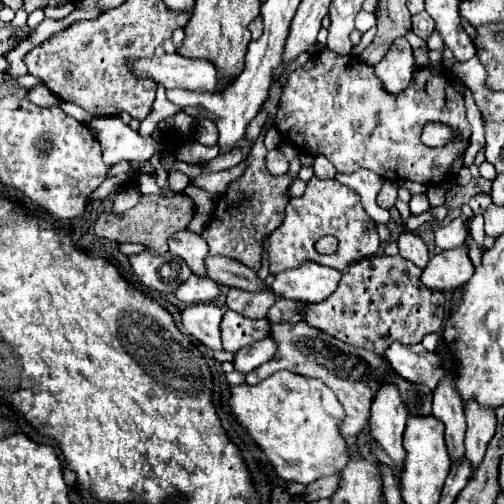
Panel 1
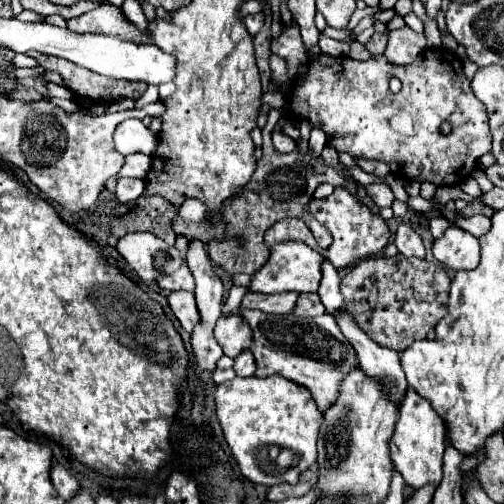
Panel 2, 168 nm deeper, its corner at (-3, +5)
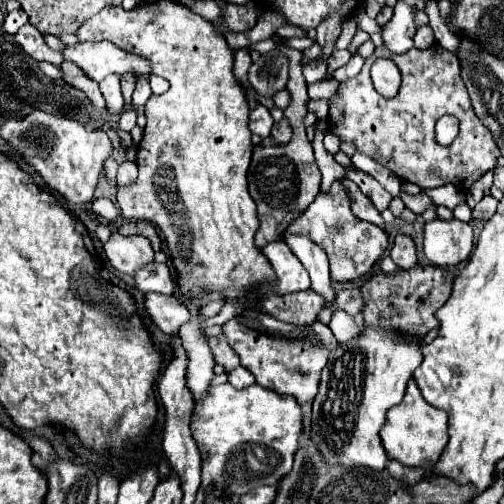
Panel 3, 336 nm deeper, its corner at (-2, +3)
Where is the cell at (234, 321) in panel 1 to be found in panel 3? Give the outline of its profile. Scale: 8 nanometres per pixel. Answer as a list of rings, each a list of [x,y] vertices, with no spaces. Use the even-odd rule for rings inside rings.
[[[218,335],[218,337],[210,337],[210,349],[214,353],[214,359],[216,363],[224,365],[226,371],[232,371],[240,365],[240,357],[238,353],[230,347],[226,335]]]

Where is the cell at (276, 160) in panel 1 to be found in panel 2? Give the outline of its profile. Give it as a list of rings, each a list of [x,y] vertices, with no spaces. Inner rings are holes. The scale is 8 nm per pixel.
[[[273,131],[273,145],[279,153],[291,153],[297,147],[295,141],[291,137],[287,137],[285,133],[281,133],[281,131]]]

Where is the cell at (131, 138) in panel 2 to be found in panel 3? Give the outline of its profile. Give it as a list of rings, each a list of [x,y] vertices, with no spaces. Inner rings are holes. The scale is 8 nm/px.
[[[126,109],[126,111],[120,115],[120,121],[118,121],[118,125],[120,125],[120,131],[126,131],[126,133],[130,133],[130,131],[136,127],[136,111],[132,111],[132,109]]]

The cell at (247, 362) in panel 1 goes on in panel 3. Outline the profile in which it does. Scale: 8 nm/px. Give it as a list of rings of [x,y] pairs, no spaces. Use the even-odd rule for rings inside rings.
[[[236,367],[234,371],[228,373],[230,377],[230,383],[236,387],[236,389],[244,389],[244,387],[250,387],[254,383],[254,375],[246,369],[246,367]]]

